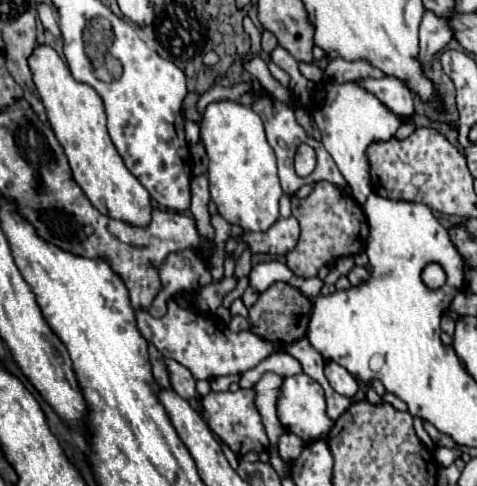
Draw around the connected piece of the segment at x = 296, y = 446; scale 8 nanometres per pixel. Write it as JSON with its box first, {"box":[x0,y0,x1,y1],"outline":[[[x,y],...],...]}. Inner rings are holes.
{"box":[276,431,304,463],"outline":[[[286,431],[276,445],[276,451],[284,463],[292,463],[292,459],[296,459],[302,449],[304,449],[304,441],[290,431]]]}

